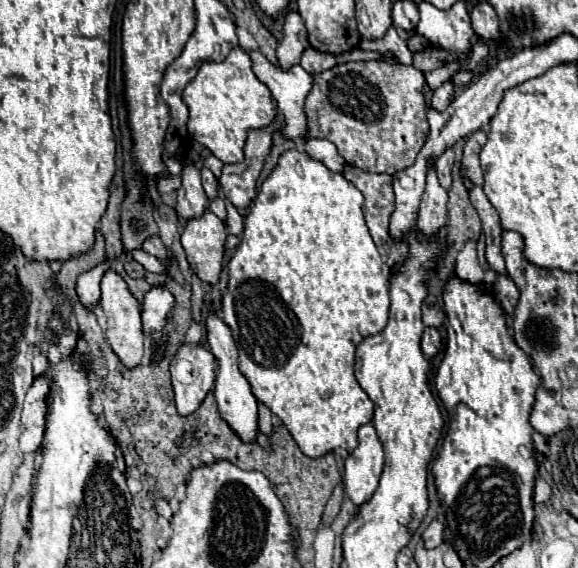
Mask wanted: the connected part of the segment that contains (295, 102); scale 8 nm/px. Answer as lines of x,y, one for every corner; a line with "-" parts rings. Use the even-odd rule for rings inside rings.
250,51
248,55
250,55
250,59
252,59
252,69
254,69
256,77
268,85
268,89
272,91
272,97
274,97
276,103
278,103
280,113
282,113
284,119
286,119
286,123
284,123
284,127
282,127
282,135
288,137
288,139
302,139
304,133
306,133
304,99
306,99
306,95
308,95
310,89
312,89
314,75
308,73
308,71
304,71
300,65
292,65
290,69
284,71
282,67
272,65
260,51

